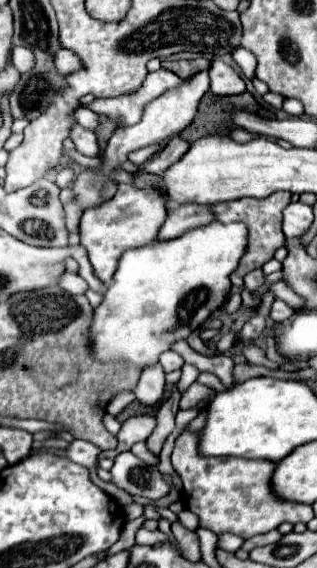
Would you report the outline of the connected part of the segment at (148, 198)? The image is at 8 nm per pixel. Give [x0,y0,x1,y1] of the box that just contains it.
[80,184,166,286]

